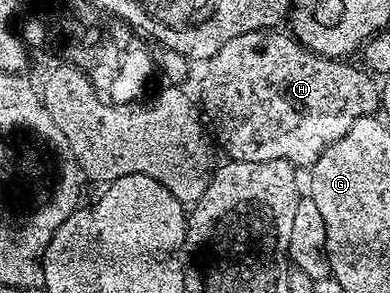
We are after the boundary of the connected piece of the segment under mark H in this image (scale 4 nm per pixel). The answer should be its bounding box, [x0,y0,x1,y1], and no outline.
[200,30,373,168]

